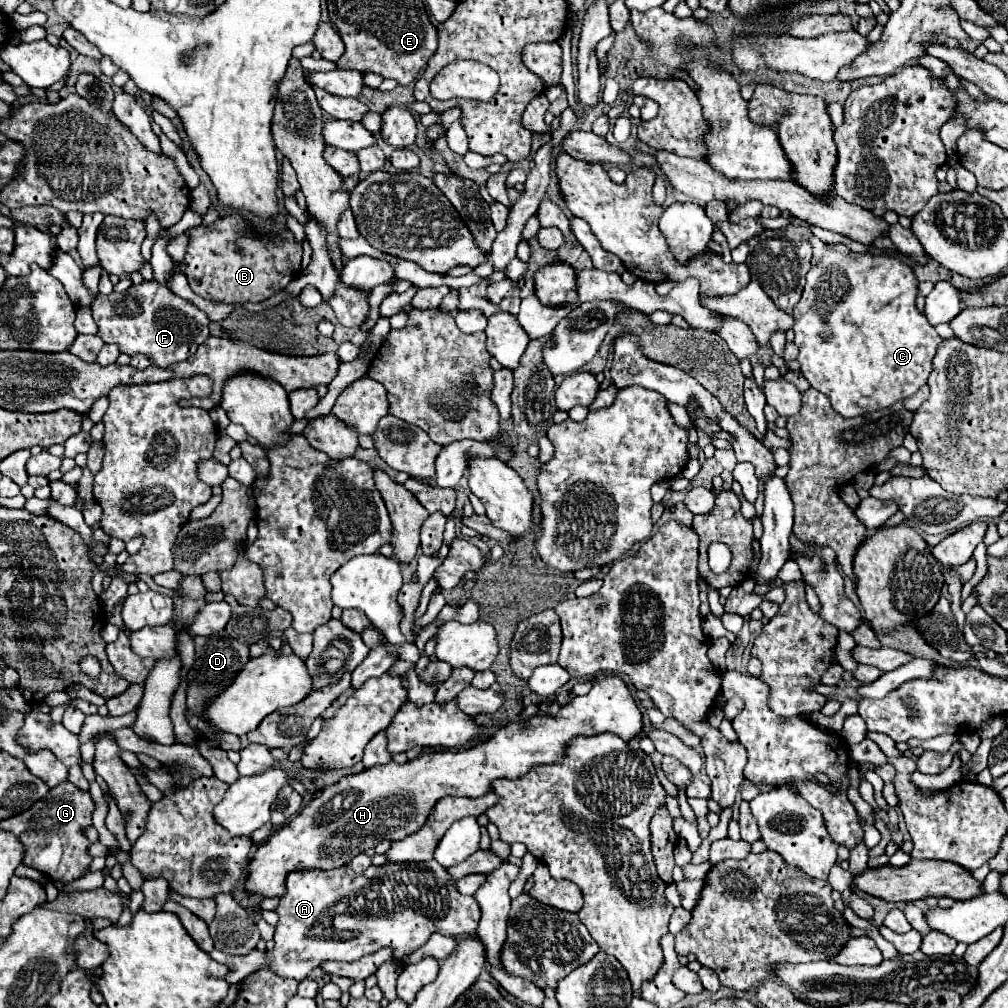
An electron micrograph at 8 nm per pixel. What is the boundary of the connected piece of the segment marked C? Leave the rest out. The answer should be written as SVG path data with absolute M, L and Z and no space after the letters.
M812 238L812 268L806 274L806 286L800 302L794 306L794 344L798 346L798 362L804 378L812 388L826 394L832 408L844 418L862 416L882 408L890 408L896 402L916 394L928 380L932 370L932 358L940 336L934 332L926 316L916 308L918 278L914 268L896 254L842 254L828 250L828 244Z

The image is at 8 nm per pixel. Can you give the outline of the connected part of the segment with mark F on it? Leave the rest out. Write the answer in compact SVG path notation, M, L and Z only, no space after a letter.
M154 282L132 284L124 294L112 292L108 296L98 294L90 306L98 324L98 336L104 342L118 344L120 352L128 356L146 354L156 366L170 366L174 362L190 358L196 348L210 336L208 316L188 300L176 296L168 286Z

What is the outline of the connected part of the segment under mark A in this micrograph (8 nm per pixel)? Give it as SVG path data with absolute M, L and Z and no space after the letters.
M436 860L422 864L384 864L370 866L362 874L352 872L350 866L340 866L334 870L318 872L290 872L286 876L286 892L276 908L280 920L274 934L274 950L270 952L268 968L280 976L304 980L312 968L326 960L354 962L360 956L372 954L384 946L394 948L394 958L418 950L430 934L440 932L444 936L474 934L480 920L478 902L472 896L462 896L456 890L456 882L450 880L450 872Z

